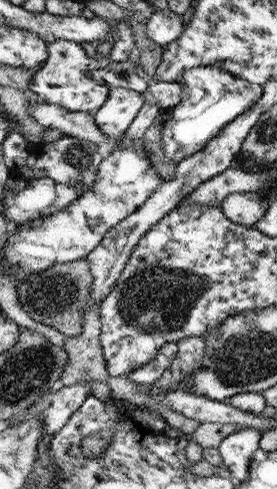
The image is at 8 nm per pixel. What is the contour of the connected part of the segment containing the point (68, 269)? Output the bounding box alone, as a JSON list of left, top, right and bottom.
[18,258,93,337]

